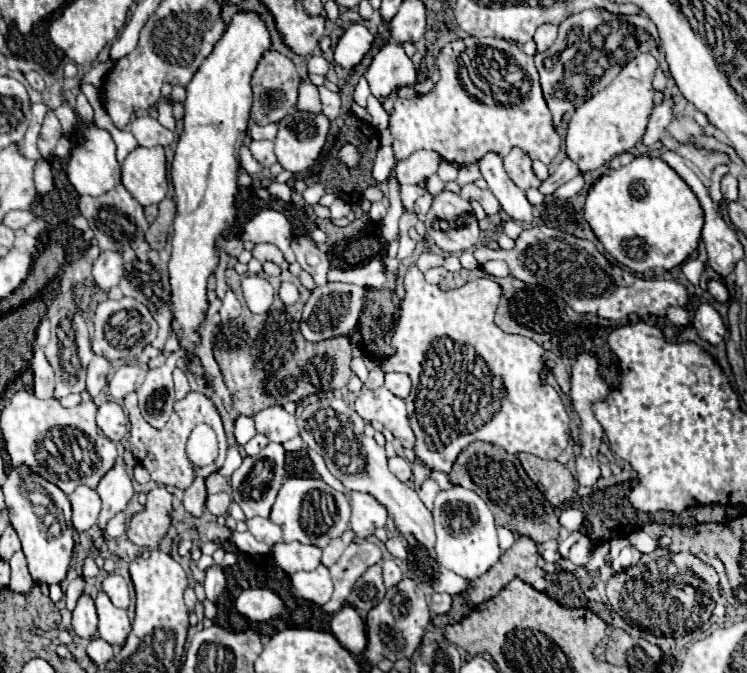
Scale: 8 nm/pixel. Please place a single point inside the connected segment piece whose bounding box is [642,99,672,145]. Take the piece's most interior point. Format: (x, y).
(662, 115)

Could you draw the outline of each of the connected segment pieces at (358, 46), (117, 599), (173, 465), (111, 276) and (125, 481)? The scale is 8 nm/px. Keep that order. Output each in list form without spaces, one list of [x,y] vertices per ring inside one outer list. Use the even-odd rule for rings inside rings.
[[[362,23],[348,25],[346,31],[342,33],[342,37],[338,39],[336,49],[334,49],[334,61],[342,69],[350,71],[352,67],[356,67],[362,61],[362,57],[370,49],[372,41],[374,41],[372,33]]]
[[[114,573],[106,575],[102,581],[102,589],[116,607],[126,609],[130,605],[130,591],[128,591],[126,581],[120,575],[114,575]]]
[[[130,393],[124,397],[124,409],[128,411],[128,419],[130,419],[130,443],[132,443],[132,453],[136,455],[136,459],[140,461],[142,467],[148,469],[152,481],[156,481],[158,485],[174,485],[178,489],[188,489],[196,477],[208,477],[210,473],[216,473],[226,459],[226,433],[222,427],[222,417],[216,409],[216,405],[212,403],[210,397],[206,397],[204,393],[188,393],[184,399],[174,403],[174,413],[170,417],[170,421],[166,423],[164,429],[154,429],[150,423],[144,421],[144,417],[140,415],[140,407],[138,407],[138,397],[136,393]],[[200,423],[210,425],[216,435],[218,435],[218,443],[220,443],[220,455],[212,465],[206,467],[196,467],[194,463],[188,461],[186,457],[186,441],[192,433],[192,429]]]
[[[102,251],[100,257],[94,261],[92,269],[94,281],[100,289],[108,291],[110,287],[118,285],[124,277],[124,261],[118,251]]]
[[[120,459],[114,463],[112,471],[108,471],[100,479],[96,491],[98,491],[100,499],[102,499],[102,511],[100,511],[100,517],[98,517],[98,525],[100,525],[100,529],[104,529],[106,521],[112,515],[124,511],[126,505],[128,505],[128,501],[134,495],[132,479],[128,477],[128,473],[124,469],[124,463]]]

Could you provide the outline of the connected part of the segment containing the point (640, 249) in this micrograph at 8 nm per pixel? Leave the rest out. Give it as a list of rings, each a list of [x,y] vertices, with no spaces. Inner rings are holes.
[[[648,155],[636,157],[632,163],[620,169],[606,171],[588,191],[584,217],[590,223],[594,235],[604,245],[604,249],[620,265],[640,273],[646,279],[664,275],[676,265],[682,265],[696,251],[700,231],[704,225],[704,211],[696,195],[692,193],[692,189],[686,185],[686,181],[672,167],[668,167],[660,157],[648,157]]]

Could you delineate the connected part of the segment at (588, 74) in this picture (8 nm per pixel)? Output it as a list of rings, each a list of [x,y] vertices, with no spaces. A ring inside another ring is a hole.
[[[604,9],[580,11],[576,15],[570,15],[558,27],[558,39],[552,43],[552,47],[534,57],[536,69],[540,73],[544,99],[548,103],[548,109],[552,111],[554,127],[560,125],[564,113],[576,109],[590,95],[608,87],[608,83],[620,73],[620,69],[628,61],[632,61],[642,51],[650,51],[652,47],[656,47],[656,43],[656,27],[646,15],[612,15]],[[590,47],[594,51],[590,51],[590,59],[584,59],[584,53]],[[598,47],[602,51],[596,51]],[[586,79],[592,79],[592,83],[586,85]]]

